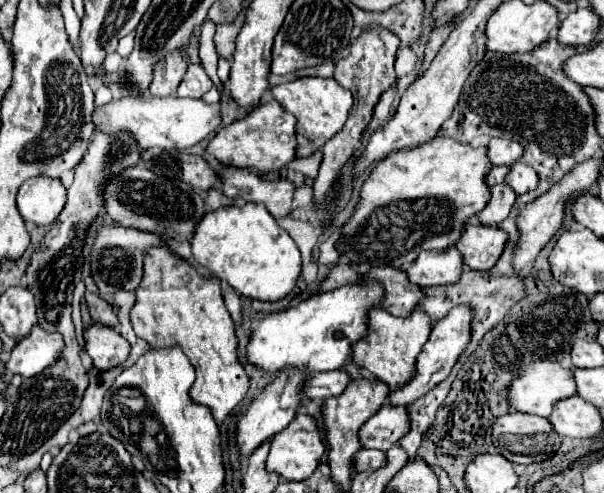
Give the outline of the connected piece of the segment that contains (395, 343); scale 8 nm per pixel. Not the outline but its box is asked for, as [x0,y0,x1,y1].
[352,308,432,390]

